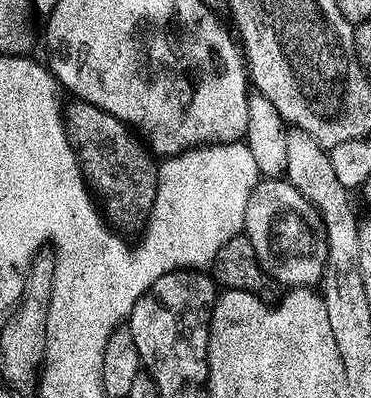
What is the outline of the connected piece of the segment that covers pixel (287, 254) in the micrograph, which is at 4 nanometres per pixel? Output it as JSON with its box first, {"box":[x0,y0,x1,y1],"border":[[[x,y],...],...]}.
{"box":[244,179,325,288],"border":[[[266,179],[260,181],[249,198],[248,208],[245,210],[244,234],[252,241],[252,247],[256,252],[257,260],[267,273],[267,276],[278,283],[283,283],[283,288],[314,287],[321,284],[322,273],[325,267],[325,248],[321,245],[319,236],[312,233],[312,227],[308,223],[304,209],[308,204],[302,194],[285,179]]]}

